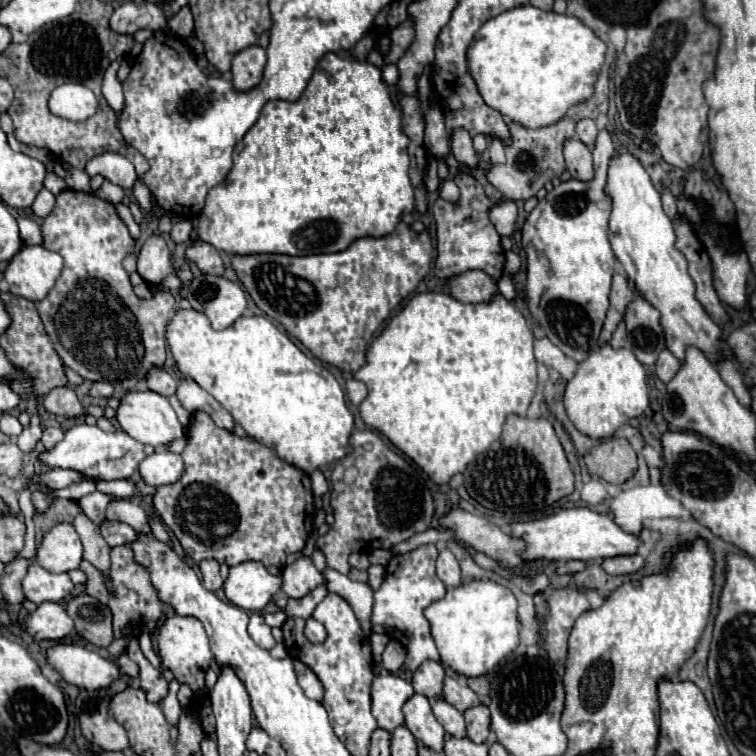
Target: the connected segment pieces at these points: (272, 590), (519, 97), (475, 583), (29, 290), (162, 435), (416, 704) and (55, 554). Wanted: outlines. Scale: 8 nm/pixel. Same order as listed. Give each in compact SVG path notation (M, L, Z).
M242 562L238 566L232 566L228 580L224 582L226 598L232 604L236 604L248 612L262 612L264 606L268 606L274 600L274 596L280 592L280 588L282 588L282 574L270 574L262 562Z
M526 4L490 18L480 30L482 36L478 36L468 50L468 68L484 102L508 120L526 128L550 126L558 122L568 108L586 102L594 94L594 84L604 64L606 44L576 16L544 12Z
M472 580L448 590L442 600L424 610L424 616L430 622L440 662L468 678L486 676L518 646L516 598L508 588L492 580Z
M24 246L8 264L4 278L10 284L14 296L38 302L42 300L64 268L64 260L58 252L44 246Z
M128 392L122 402L120 402L120 408L118 408L118 422L120 422L120 428L130 434L134 440L142 442L142 444L150 444L154 448L158 446L168 446L172 444L176 438L184 436L186 434L186 426L180 424L174 408L170 406L168 398L166 396L160 396L156 392Z
M414 694L406 700L404 708L404 724L416 736L416 740L424 742L428 748L440 752L444 746L444 728L436 722L430 702L422 694Z
M58 522L42 536L36 552L36 562L48 572L68 572L82 562L82 542L78 532L68 522Z

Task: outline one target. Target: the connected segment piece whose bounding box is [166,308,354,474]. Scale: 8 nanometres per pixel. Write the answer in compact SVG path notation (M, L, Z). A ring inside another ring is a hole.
M178 310L166 326L166 342L176 360L178 370L190 376L204 390L208 390L246 430L254 440L264 440L268 448L274 448L282 460L302 468L304 472L314 472L314 468L326 466L340 460L350 452L350 432L354 428L354 416L350 414L344 392L338 380L322 366L320 360L308 358L282 330L278 330L264 316L240 316L230 328L214 330L210 320L196 310Z

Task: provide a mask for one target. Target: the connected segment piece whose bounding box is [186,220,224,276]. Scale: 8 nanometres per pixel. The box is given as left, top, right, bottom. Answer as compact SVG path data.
M194 220L194 236L192 236L194 244L186 250L186 258L188 262L196 264L200 272L214 272L216 276L222 276L224 274L224 264L222 264L222 258L218 256L216 248L206 244L206 242L200 242L196 238L196 220Z

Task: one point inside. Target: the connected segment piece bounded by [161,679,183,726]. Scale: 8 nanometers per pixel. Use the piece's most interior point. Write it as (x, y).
(171, 707)

